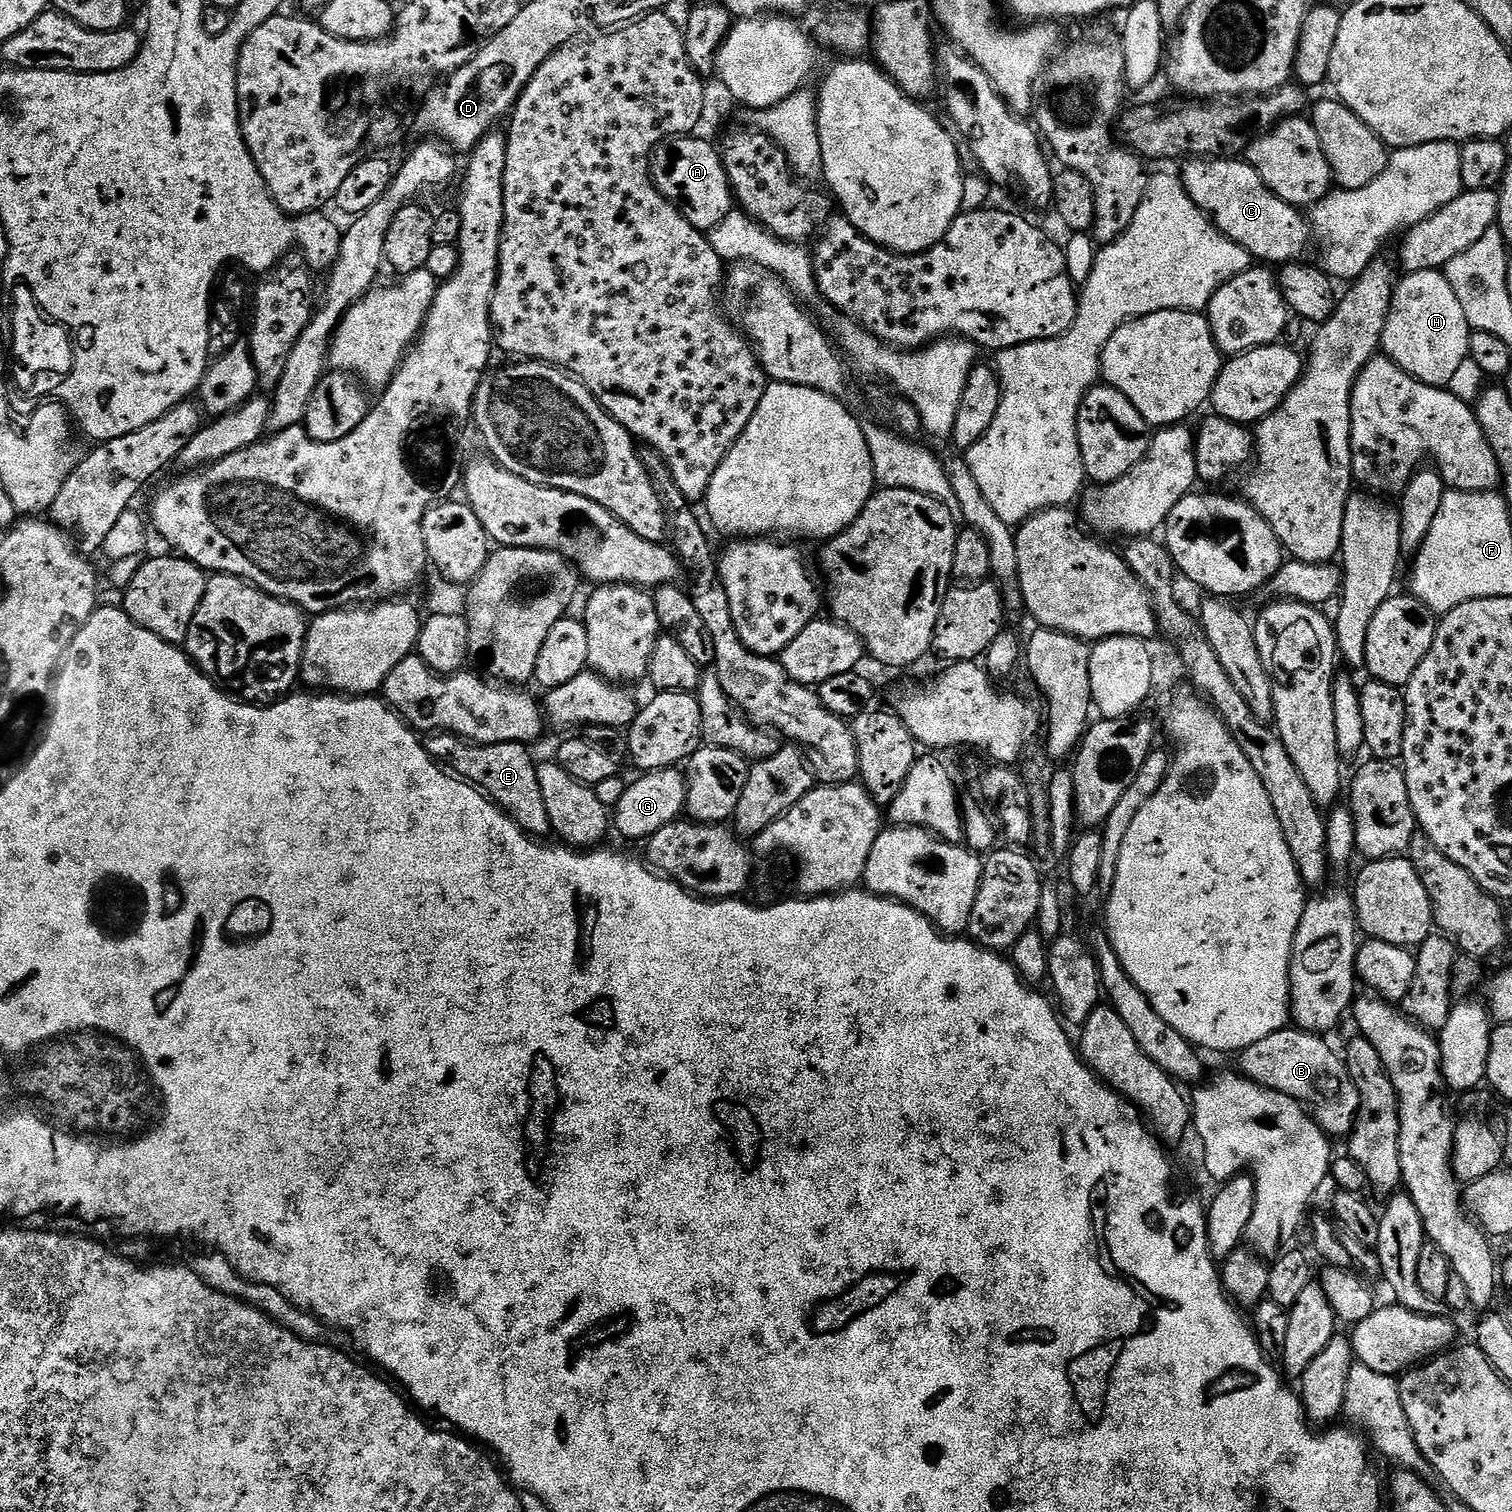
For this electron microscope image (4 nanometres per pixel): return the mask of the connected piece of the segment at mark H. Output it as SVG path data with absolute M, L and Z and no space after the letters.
M1441 269L1414 271L1402 278L1393 287L1391 306L1380 339L1381 351L1414 379L1426 385L1445 387L1469 357L1472 329L1465 308Z

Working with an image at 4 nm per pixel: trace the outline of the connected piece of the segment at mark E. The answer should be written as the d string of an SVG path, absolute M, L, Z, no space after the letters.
M437 732L424 740L424 749L437 761L448 760L447 767L460 779L475 784L488 799L493 800L503 812L515 820L519 828L536 838L544 838L552 832L550 814L546 814L546 802L542 802L542 790L538 786L537 761L532 760L529 745L516 742L501 744L474 744L450 732Z

